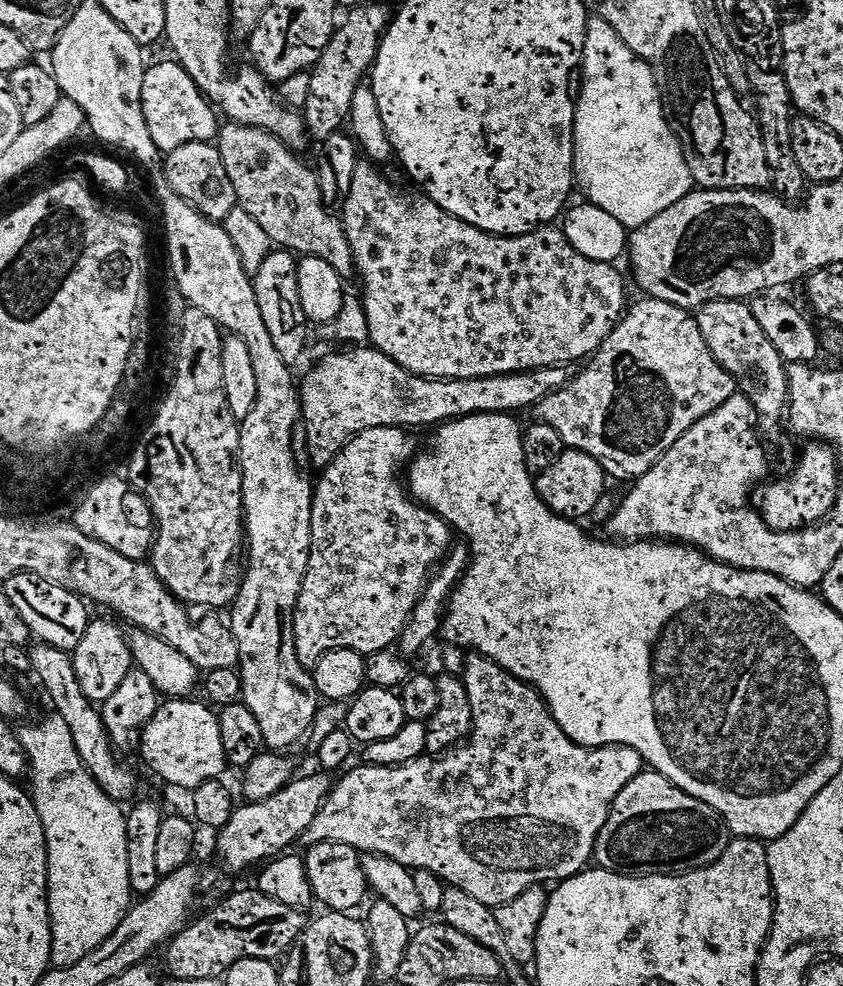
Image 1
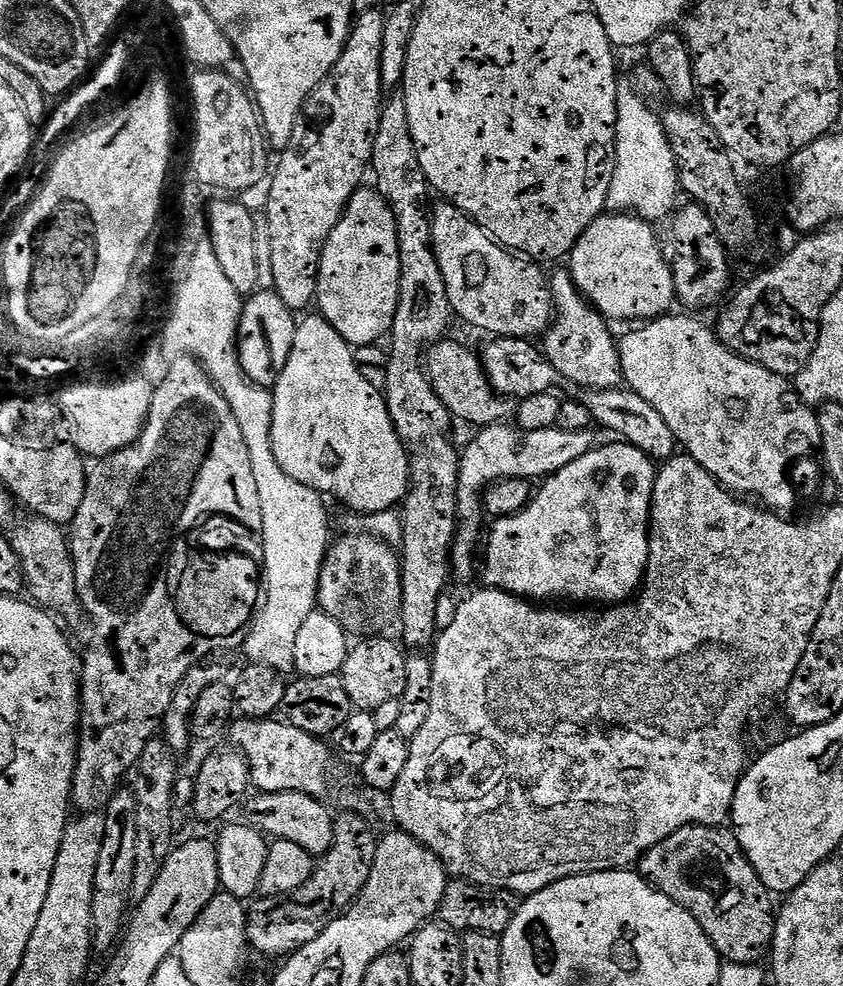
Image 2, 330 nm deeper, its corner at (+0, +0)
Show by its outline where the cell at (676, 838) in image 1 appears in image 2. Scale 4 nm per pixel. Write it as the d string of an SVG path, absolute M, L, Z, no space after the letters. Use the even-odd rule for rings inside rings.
M687 824L682 830L678 830L674 834L670 834L670 838L666 838L662 842L651 845L647 849L649 852L645 854L640 860L638 871L653 888L658 889L662 894L666 894L674 902L678 902L683 906L693 918L700 923L700 928L704 931L705 936L712 941L717 952L725 961L734 964L754 964L759 965L760 959L769 955L772 947L772 935L776 932L776 916L774 915L774 908L772 912L772 900L774 900L773 893L769 892L767 884L757 876L754 866L748 861L748 854L744 851L744 847L738 842L736 833L728 826L713 826L710 824Z

